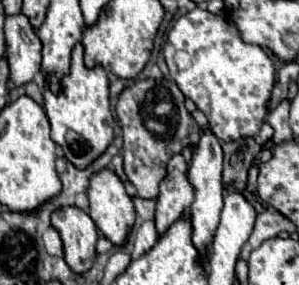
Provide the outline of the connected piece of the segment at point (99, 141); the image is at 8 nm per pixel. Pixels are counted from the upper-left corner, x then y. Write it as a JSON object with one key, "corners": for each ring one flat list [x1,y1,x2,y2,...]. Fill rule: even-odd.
{"corners":[[77,43,71,55,71,71,63,79,63,91,59,95,45,89,45,113,51,123,51,139,63,149,65,159,77,169,89,167,99,159,115,137,115,119,109,103,109,81,103,67,87,69,83,65,83,45]]}

